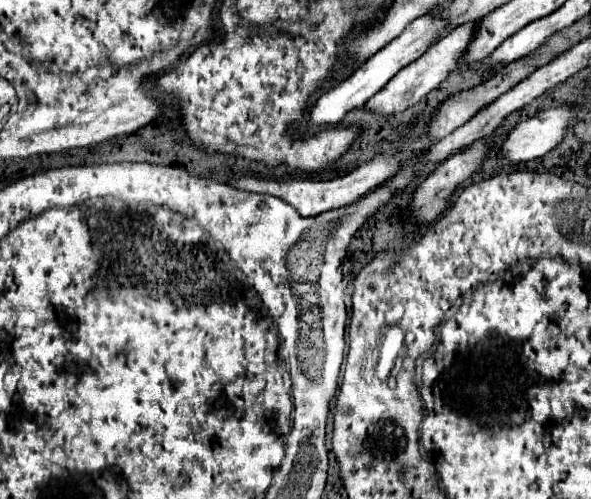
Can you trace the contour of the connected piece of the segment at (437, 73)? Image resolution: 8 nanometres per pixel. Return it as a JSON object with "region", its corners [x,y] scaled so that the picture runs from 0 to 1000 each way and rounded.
{"region":[[[812,38],[792,42],[778,54],[772,54],[755,74],[748,74],[745,82],[738,82],[714,114],[707,114],[704,122],[687,130],[680,142],[673,142],[667,150],[667,158],[653,166],[650,178],[643,178],[633,194],[626,194],[623,218],[636,222],[636,226],[646,226],[646,230],[660,230],[660,226],[677,226],[677,222],[704,210],[714,194],[721,194],[731,178],[738,178],[768,138],[775,138],[775,130],[778,130],[782,114],[788,110],[795,86],[802,82],[802,62],[805,62],[809,46],[812,46]]]}

